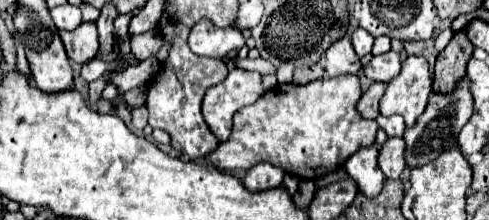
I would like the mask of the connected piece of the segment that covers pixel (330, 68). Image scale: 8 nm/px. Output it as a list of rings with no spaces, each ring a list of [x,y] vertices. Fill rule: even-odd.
[[[345,34],[345,38],[337,40],[325,52],[325,74],[341,76],[341,74],[357,74],[359,70],[361,70],[359,56],[355,54],[353,44],[349,42],[349,34]]]

